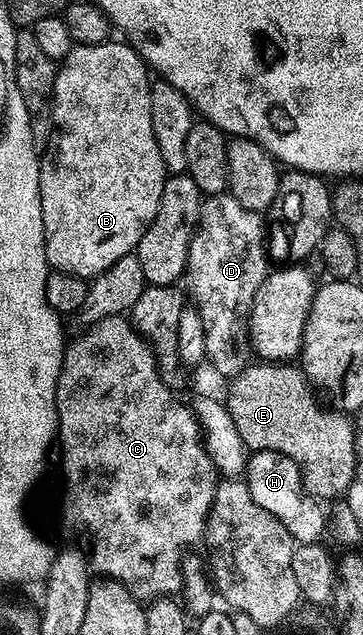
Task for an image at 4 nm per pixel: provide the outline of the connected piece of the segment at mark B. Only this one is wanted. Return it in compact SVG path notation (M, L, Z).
M125 42L74 44L70 53L57 65L54 73L54 94L50 106L52 143L49 148L45 149L40 160L40 210L44 214L46 260L53 271L67 272L83 278L98 276L104 270L108 270L108 266L112 266L112 262L120 262L120 258L131 255L137 249L144 230L148 230L152 218L156 218L156 210L160 206L160 194L164 194L164 182L168 173L164 166L164 158L160 158L160 146L156 146L156 134L152 134L151 83L152 76L148 71L146 61L138 55L135 48Z

